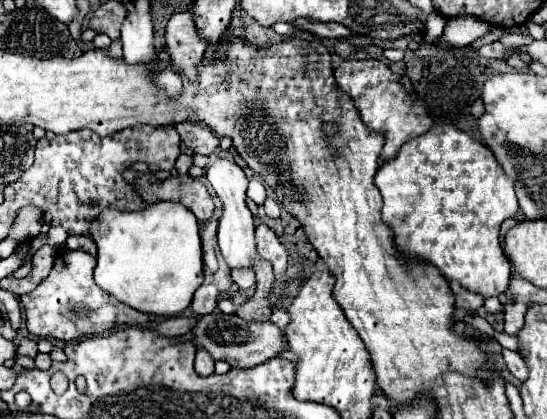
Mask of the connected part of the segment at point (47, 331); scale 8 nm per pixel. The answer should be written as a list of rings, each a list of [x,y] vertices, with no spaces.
[[[60,247],[54,267],[50,271],[50,275],[46,277],[44,283],[40,283],[32,293],[24,295],[24,311],[26,311],[26,329],[28,333],[36,335],[36,337],[52,337],[52,339],[60,339],[60,341],[72,341],[72,339],[80,339],[80,337],[88,337],[88,335],[98,335],[104,331],[114,331],[120,327],[142,327],[150,321],[150,315],[140,313],[136,309],[126,307],[124,303],[120,303],[116,297],[112,297],[110,293],[102,291],[92,277],[92,271],[96,267],[96,257],[92,257],[88,251],[84,249],[68,249],[68,247]]]

